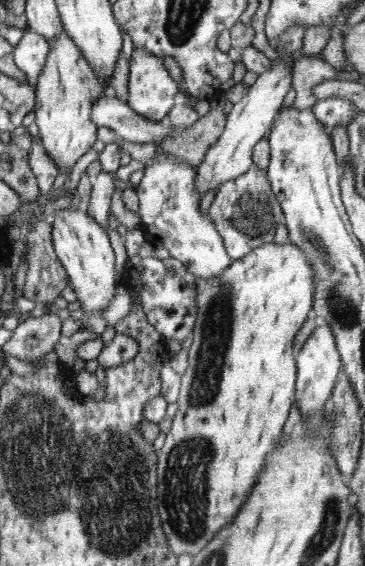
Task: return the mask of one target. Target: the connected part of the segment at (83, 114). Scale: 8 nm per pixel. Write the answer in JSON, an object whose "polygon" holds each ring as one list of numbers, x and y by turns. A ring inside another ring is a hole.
{"polygon":[[63,29,50,43,50,50,40,76,33,82,36,93,35,123,42,137,42,146,55,161,57,175,71,175,79,157,85,155,98,140,98,127,91,121,93,104,111,85,100,82,91,64]]}

